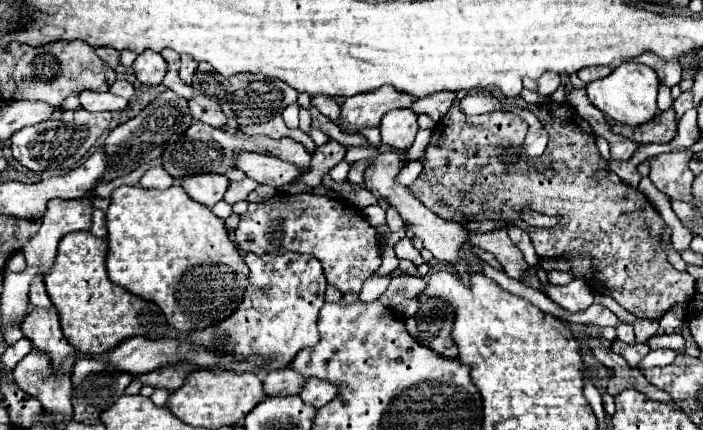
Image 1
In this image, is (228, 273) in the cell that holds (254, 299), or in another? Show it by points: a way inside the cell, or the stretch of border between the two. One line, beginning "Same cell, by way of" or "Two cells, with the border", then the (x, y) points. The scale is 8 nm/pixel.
Two cells, with the border (221, 322), (231, 317), (235, 310), (238, 310), (247, 289), (249, 269), (243, 255)

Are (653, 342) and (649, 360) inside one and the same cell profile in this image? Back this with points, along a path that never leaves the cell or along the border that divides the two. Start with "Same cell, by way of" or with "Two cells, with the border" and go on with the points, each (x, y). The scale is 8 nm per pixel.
Two cells, with the border (651, 350), (656, 350), (659, 348), (672, 348), (678, 350), (679, 352)

